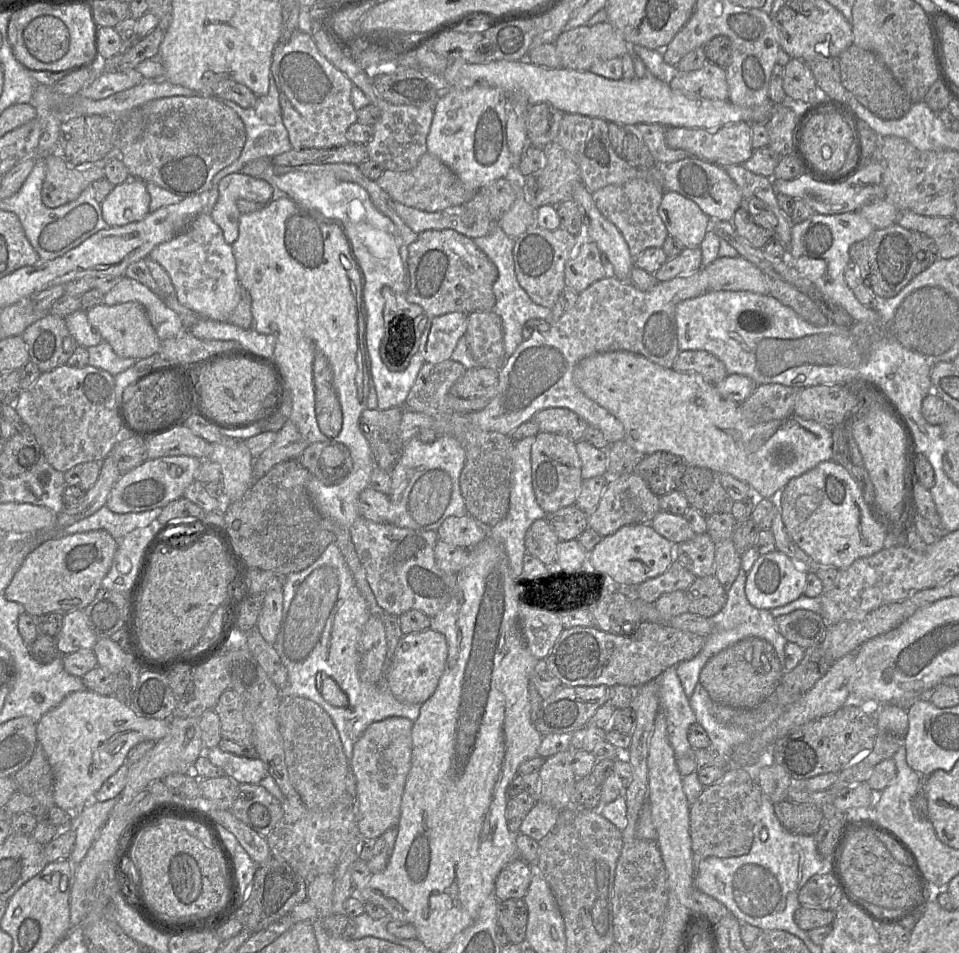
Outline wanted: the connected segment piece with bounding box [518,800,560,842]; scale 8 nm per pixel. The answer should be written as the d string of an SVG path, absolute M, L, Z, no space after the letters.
M538 800L522 821L518 833L541 841L555 827L559 813L551 805Z

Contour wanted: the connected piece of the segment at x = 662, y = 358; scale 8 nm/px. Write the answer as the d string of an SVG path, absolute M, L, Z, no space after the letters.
M702 269L693 274L680 274L669 281L657 282L648 291L641 291L630 282L620 281L612 275L595 281L578 293L575 305L563 312L548 331L535 334L517 346L513 354L507 357L499 369L498 391L495 397L484 409L467 413L467 416L482 430L510 435L518 426L531 420L542 409L567 408L580 416L588 425L600 429L610 444L623 439L622 423L605 408L588 398L574 383L575 366L585 357L596 353L628 351L642 355L664 368L672 368L680 352L675 318L676 307L680 302L698 297L707 291L708 281L706 275L702 274Z

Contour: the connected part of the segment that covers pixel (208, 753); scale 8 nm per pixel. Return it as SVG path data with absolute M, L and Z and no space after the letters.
M203 744L203 753L207 759L215 766L222 769L225 774L234 779L237 783L259 784L260 781L269 774L267 764L260 758L246 758L220 750L218 747L206 748Z

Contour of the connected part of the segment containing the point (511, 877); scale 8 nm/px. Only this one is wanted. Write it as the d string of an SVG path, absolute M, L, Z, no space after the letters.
M522 858L509 862L502 868L495 881L495 897L499 901L524 899L533 875L533 866Z

